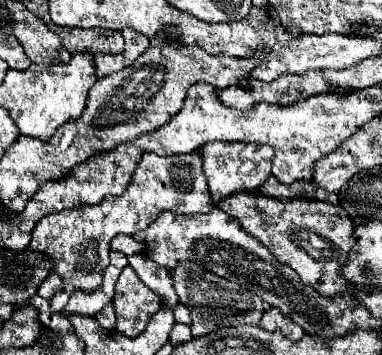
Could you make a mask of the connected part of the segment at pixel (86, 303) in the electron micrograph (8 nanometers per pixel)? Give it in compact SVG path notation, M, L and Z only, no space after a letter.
M111 251L111 265L103 271L103 283L95 291L75 291L69 299L69 303L63 309L65 317L71 315L85 315L93 317L97 315L111 299L113 299L113 289L117 283L117 277L121 275L123 267L127 265L127 257L119 255L119 251Z

